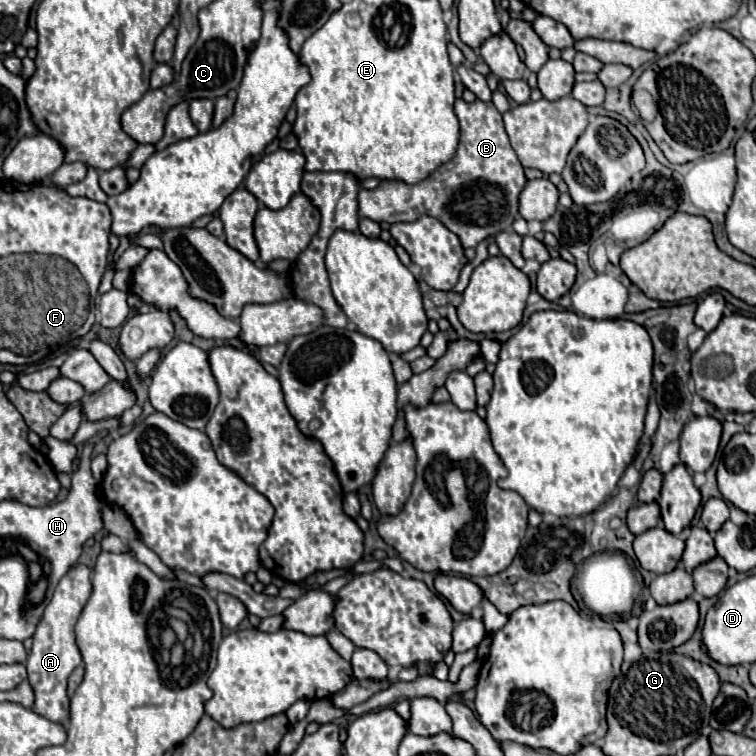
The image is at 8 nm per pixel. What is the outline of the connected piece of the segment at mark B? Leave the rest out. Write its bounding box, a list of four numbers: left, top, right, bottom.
[358,99,526,249]

